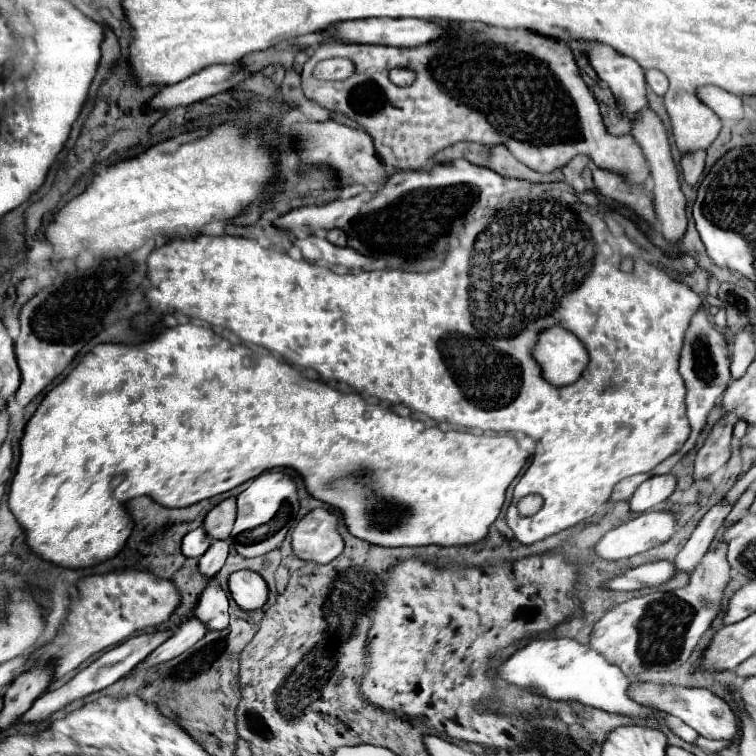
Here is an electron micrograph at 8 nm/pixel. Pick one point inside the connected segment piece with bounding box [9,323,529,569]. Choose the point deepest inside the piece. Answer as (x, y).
(186, 416)

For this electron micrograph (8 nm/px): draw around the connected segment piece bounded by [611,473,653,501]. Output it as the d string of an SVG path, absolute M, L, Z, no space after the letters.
M645 473L645 475L633 475L633 477L627 477L625 481L621 481L621 483L615 485L611 499L613 499L613 501L629 501L629 499L633 497L635 489L637 489L643 481L647 481L649 477L653 477L653 475L651 475L651 473Z

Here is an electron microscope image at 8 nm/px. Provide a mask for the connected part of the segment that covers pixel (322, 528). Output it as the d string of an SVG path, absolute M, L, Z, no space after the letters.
M323 507L307 513L293 531L293 551L299 559L329 563L343 553L343 537L337 531L339 517Z

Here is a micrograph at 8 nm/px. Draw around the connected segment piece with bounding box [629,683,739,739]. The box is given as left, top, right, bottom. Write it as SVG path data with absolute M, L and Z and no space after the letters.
M633 683L629 687L629 697L633 701L665 711L673 717L679 717L689 727L693 727L699 735L707 739L733 739L739 731L739 719L735 711L729 707L727 701L711 693L709 689L685 689L685 687L673 687L673 685L655 685L655 683Z

